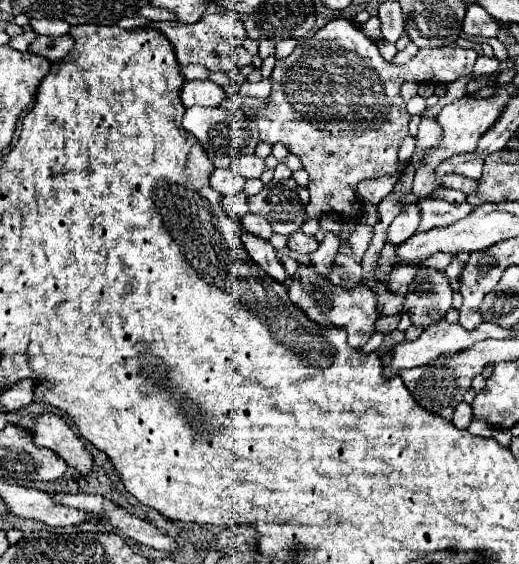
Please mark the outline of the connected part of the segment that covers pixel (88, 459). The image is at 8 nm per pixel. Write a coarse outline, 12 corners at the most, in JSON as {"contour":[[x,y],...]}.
{"contour":[[42,414],[32,436],[80,474],[92,454],[62,416]]}

